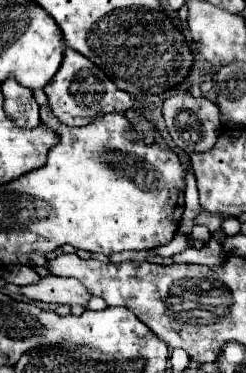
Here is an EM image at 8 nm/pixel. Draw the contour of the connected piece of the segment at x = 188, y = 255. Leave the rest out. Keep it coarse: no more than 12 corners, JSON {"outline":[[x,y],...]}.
{"outline":[[218,241],[176,253],[174,263],[218,265],[226,253]]}

